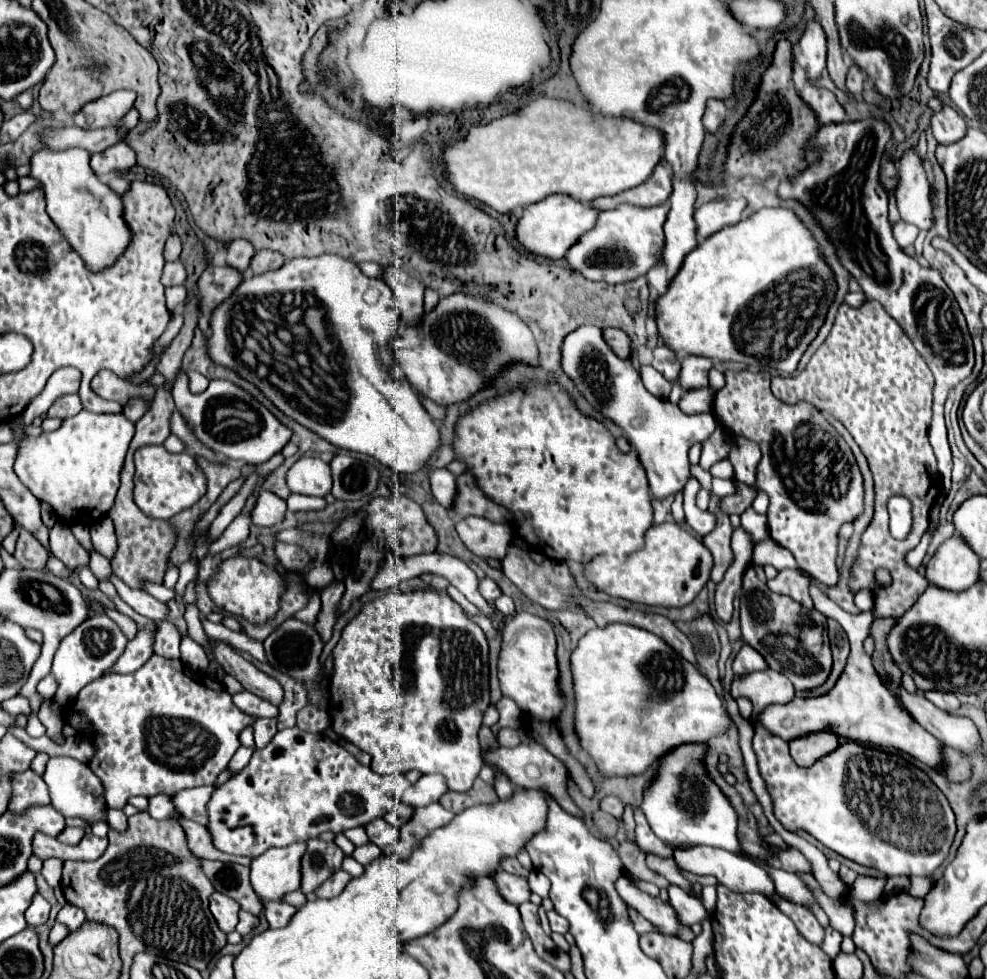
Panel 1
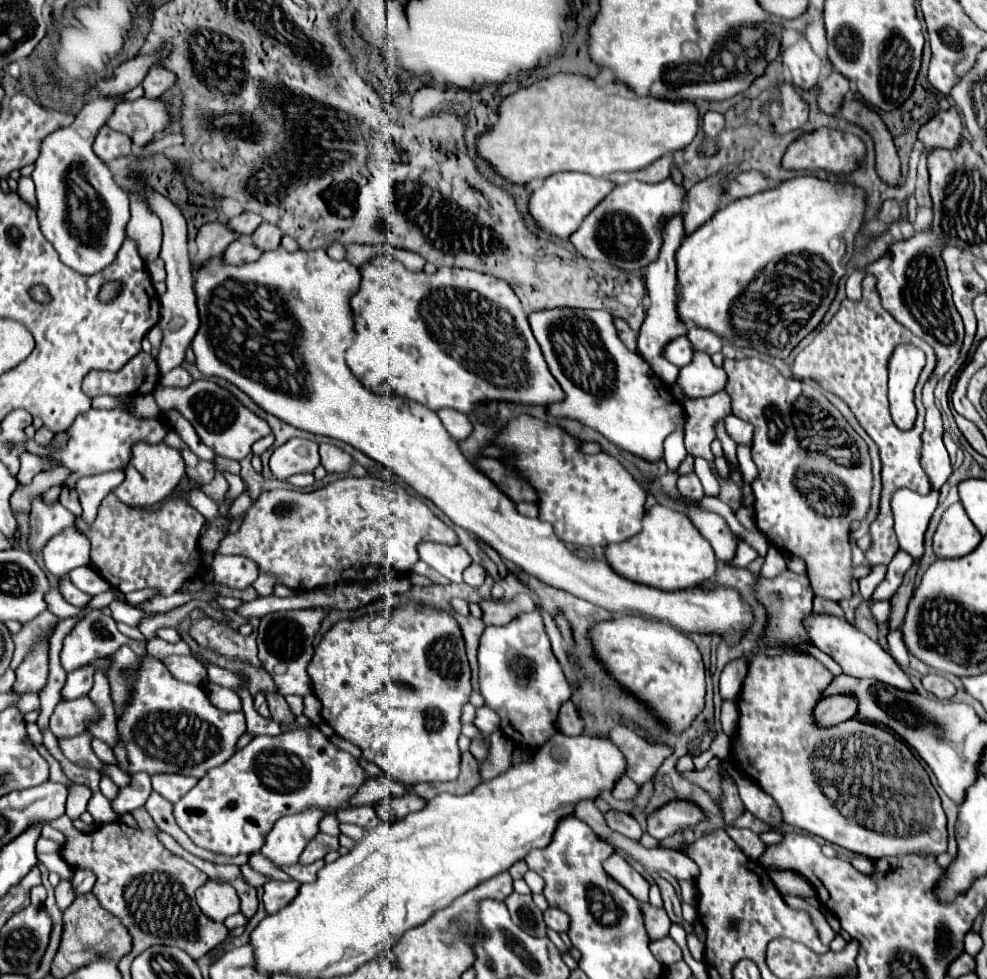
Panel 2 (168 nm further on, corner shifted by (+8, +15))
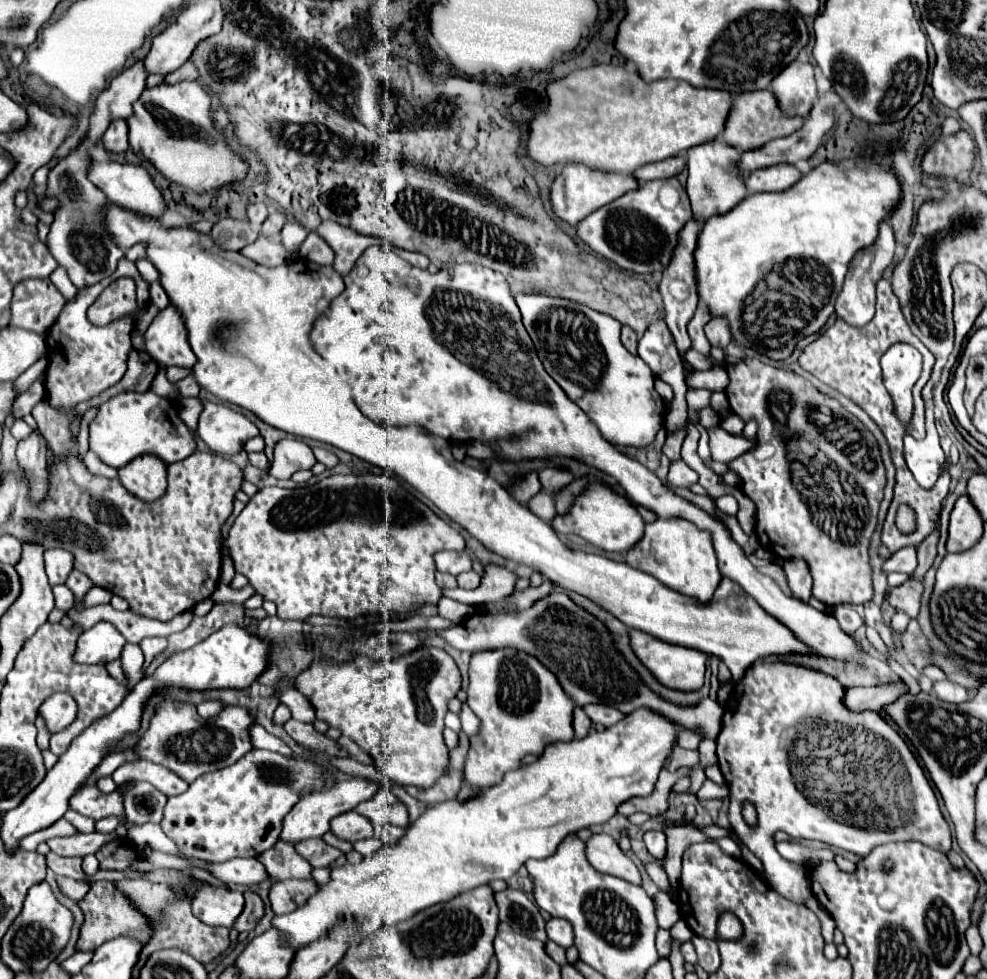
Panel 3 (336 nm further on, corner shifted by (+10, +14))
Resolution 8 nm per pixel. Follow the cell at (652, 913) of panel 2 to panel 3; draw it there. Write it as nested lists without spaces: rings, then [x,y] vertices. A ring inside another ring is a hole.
[[[657,930],[657,952],[661,958],[669,958],[671,954],[671,934],[667,930]]]

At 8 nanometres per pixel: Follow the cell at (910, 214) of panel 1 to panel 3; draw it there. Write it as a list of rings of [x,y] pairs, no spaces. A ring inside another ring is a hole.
[[[883,222],[875,244],[871,244],[865,250],[859,250],[849,264],[849,272],[845,276],[843,290],[841,290],[841,294],[837,296],[837,302],[835,302],[837,318],[841,318],[849,326],[857,326],[857,328],[865,326],[873,318],[873,314],[875,314],[875,284],[877,284],[877,280],[881,280],[885,268],[891,266],[893,252],[895,252],[893,230],[891,230],[889,222]]]

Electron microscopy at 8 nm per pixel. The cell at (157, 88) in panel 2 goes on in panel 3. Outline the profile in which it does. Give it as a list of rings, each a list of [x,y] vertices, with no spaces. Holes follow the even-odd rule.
[[[185,62],[179,70],[175,70],[173,74],[167,74],[165,82],[167,84],[177,84],[181,80],[197,80],[199,74],[197,74],[197,68],[193,66],[193,62]]]

